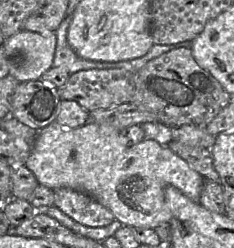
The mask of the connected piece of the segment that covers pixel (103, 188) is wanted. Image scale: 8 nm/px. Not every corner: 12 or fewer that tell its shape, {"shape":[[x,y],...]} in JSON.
{"shape":[[90,121],[39,130],[25,166],[122,225],[169,224],[205,181],[167,146]]}

